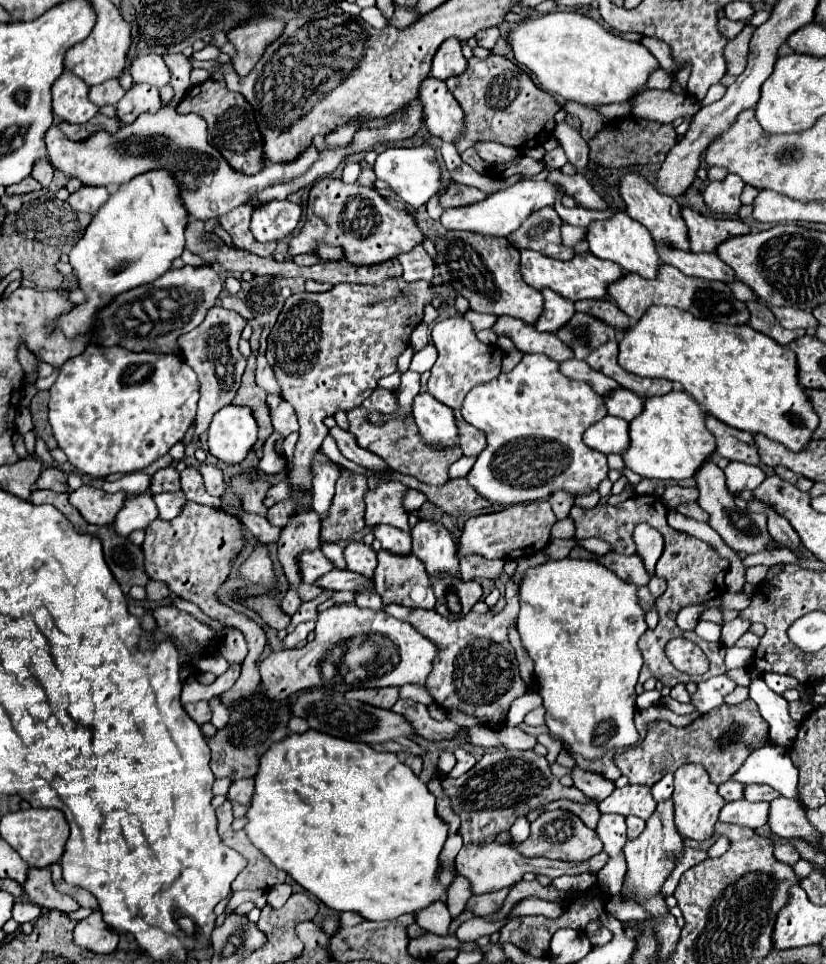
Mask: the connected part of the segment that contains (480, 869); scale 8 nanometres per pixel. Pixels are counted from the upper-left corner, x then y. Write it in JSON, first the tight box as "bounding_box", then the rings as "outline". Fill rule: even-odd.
{"bounding_box":[456,843,608,895],"outline":[[[466,843],[460,853],[456,855],[456,869],[460,875],[464,875],[470,883],[472,883],[472,893],[482,895],[482,893],[490,893],[490,891],[498,891],[504,887],[510,887],[518,881],[522,881],[524,873],[534,873],[534,875],[548,875],[548,877],[560,877],[560,875],[578,875],[578,873],[590,873],[590,871],[598,871],[604,863],[608,861],[608,853],[598,853],[594,859],[590,859],[588,863],[564,863],[564,861],[550,861],[550,859],[528,859],[524,855],[520,855],[514,847],[510,845],[502,845],[502,843],[488,843],[488,845],[474,845],[474,843]]]}

